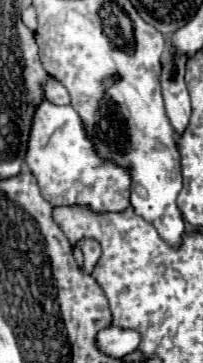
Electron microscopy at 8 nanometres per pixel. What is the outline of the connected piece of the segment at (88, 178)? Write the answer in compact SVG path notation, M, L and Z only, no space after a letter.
M43 100L35 112L27 164L39 182L41 196L51 206L83 206L97 214L105 214L125 212L131 204L129 170L97 154L79 114L71 106L55 106L49 100Z

